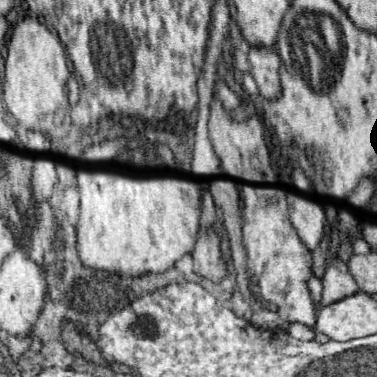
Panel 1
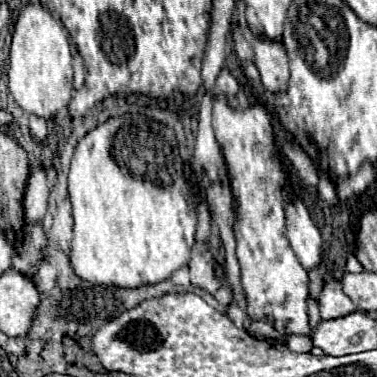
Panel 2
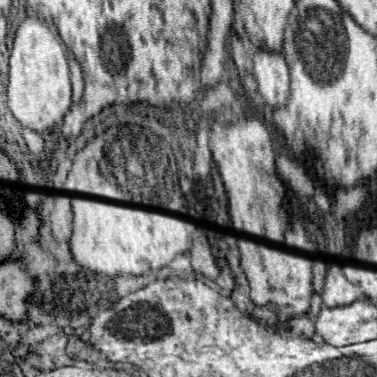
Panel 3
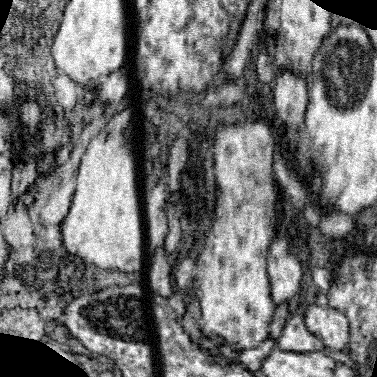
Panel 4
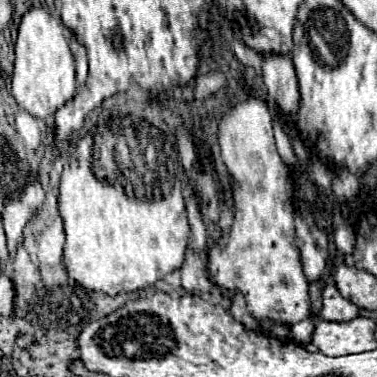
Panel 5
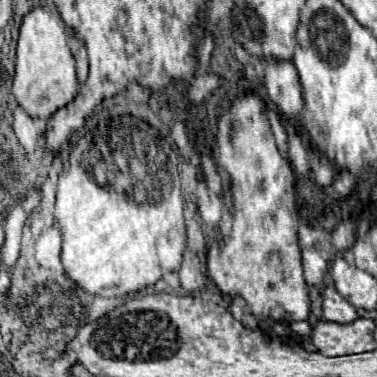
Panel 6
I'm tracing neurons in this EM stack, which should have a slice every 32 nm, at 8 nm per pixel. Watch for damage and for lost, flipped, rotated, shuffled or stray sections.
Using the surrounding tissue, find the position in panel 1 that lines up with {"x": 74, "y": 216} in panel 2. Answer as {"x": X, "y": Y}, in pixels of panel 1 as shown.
{"x": 79, "y": 195}

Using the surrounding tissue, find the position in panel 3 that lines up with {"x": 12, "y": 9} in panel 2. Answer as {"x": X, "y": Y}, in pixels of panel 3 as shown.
{"x": 9, "y": 23}

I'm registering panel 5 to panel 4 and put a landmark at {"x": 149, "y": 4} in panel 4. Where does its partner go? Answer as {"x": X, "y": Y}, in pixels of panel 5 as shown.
{"x": 129, "y": 10}

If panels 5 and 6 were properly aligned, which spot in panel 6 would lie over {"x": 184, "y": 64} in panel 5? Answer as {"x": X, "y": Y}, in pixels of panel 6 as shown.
{"x": 184, "y": 64}

